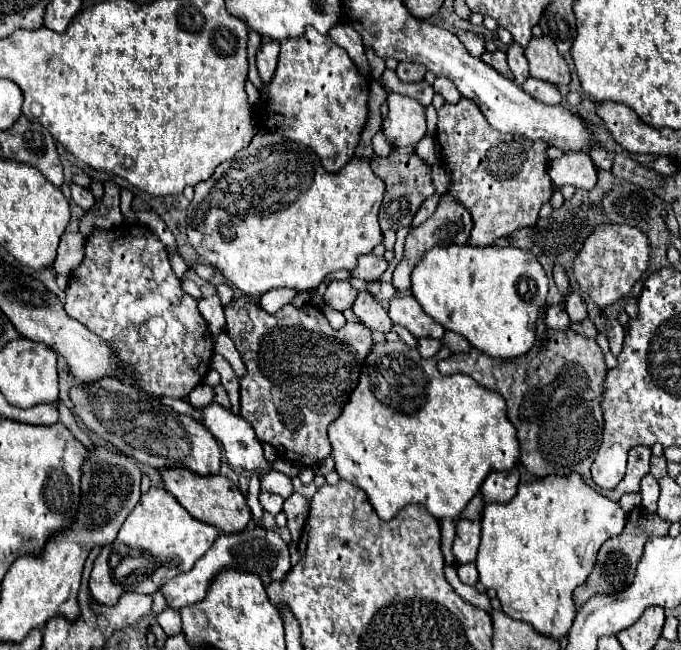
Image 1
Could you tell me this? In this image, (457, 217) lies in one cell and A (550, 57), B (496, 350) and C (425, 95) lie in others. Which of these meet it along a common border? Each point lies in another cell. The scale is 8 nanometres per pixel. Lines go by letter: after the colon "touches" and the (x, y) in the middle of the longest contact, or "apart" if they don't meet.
A: apart
B: touches (425, 253)
C: apart

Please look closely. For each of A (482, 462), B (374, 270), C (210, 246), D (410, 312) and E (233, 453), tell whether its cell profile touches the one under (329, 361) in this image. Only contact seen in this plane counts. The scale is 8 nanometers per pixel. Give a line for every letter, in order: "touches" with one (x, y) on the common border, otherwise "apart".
A: touches (346, 403)
B: apart
C: touches (250, 297)
D: apart
E: touches (252, 427)

